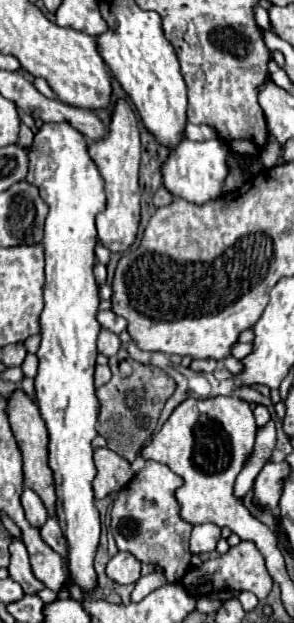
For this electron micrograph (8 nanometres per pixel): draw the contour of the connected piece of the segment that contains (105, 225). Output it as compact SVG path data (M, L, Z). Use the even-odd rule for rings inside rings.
M119 98L113 104L107 134L97 142L89 142L87 150L101 178L105 180L105 196L107 196L105 210L97 216L97 238L111 252L125 252L133 244L139 228L139 198L141 198L141 190L137 184L139 156L141 156L139 128L137 116L125 98Z

